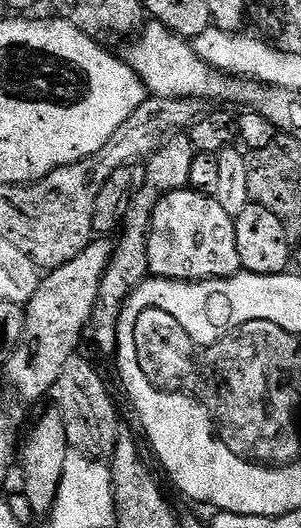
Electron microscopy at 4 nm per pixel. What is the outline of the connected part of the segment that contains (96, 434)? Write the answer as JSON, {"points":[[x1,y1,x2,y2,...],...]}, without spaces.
{"points":[[83,355,68,359,60,379,56,383,52,397,56,399,56,408,64,419,64,431,68,435,71,450,86,457,108,459,114,453,116,439,120,432,118,409,114,406,114,397,106,386,98,369]]}

